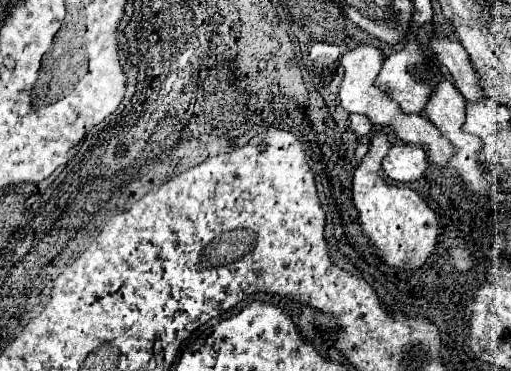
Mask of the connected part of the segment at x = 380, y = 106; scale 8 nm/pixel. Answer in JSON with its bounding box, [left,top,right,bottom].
[339,45,455,169]

